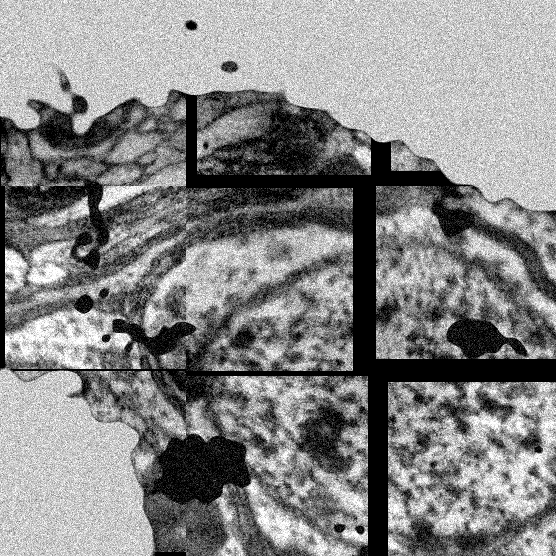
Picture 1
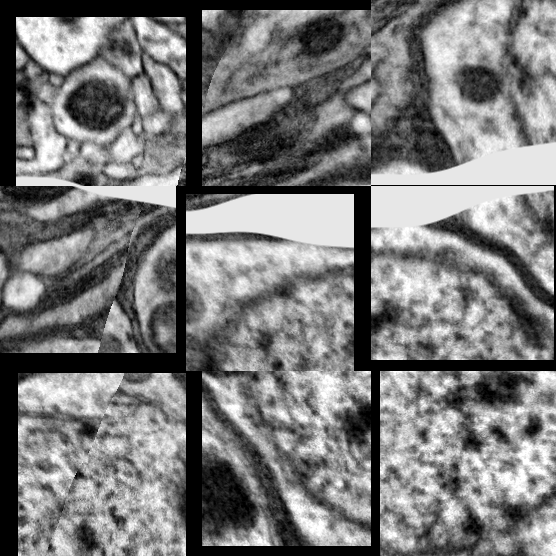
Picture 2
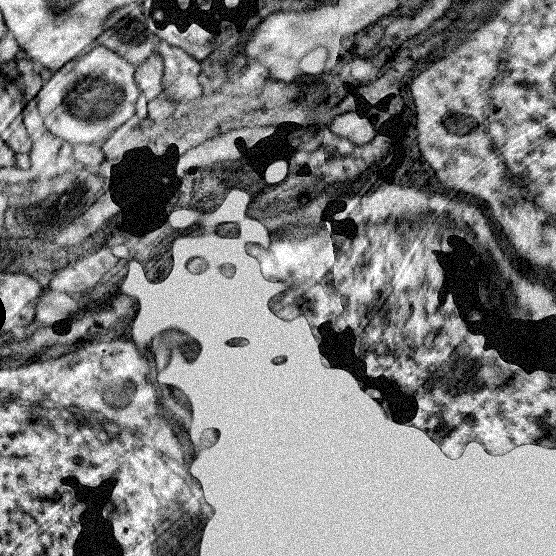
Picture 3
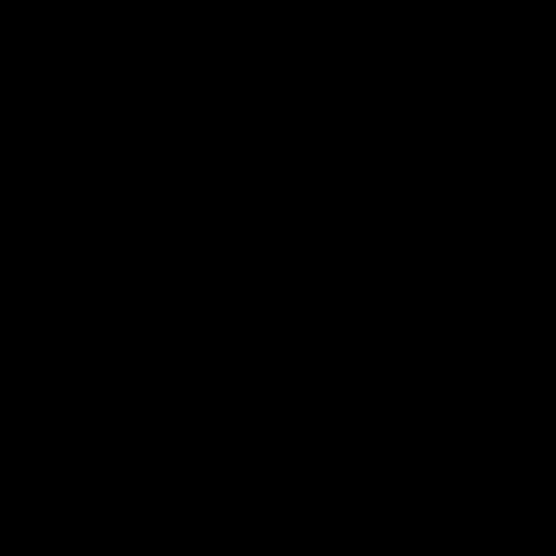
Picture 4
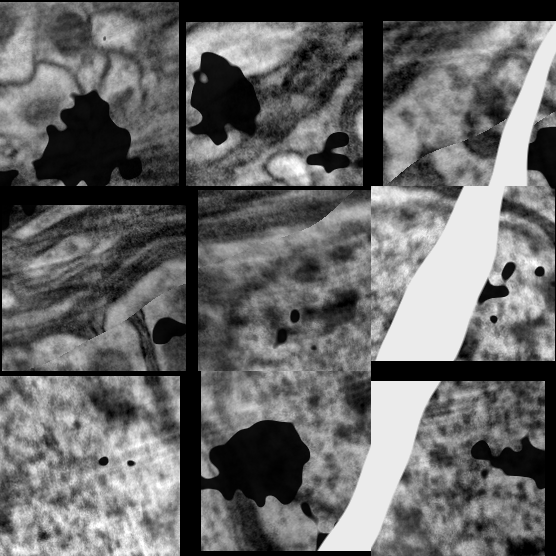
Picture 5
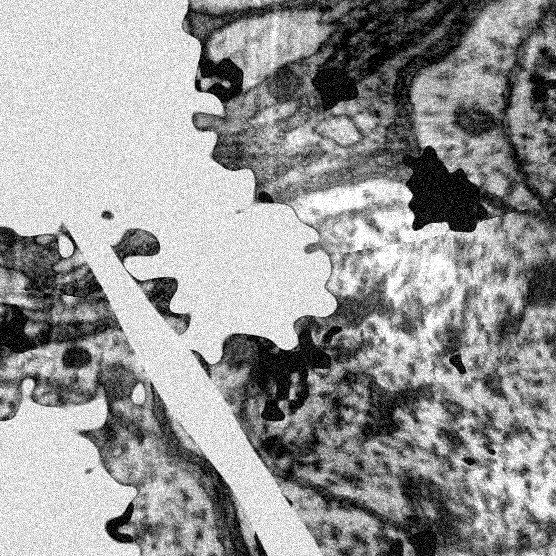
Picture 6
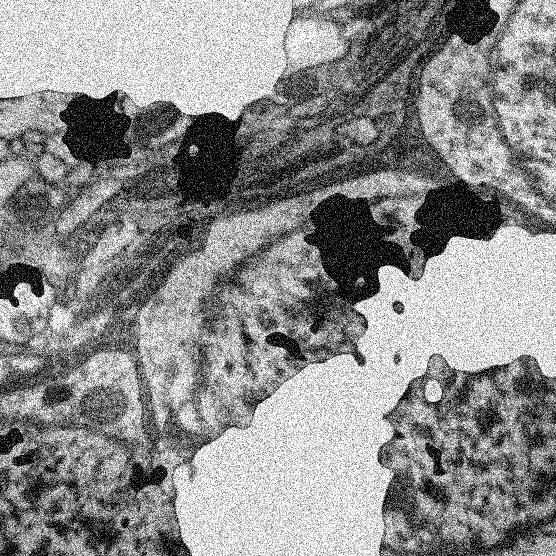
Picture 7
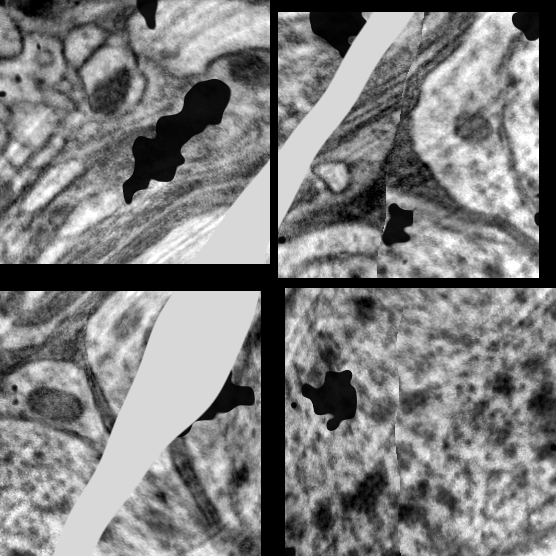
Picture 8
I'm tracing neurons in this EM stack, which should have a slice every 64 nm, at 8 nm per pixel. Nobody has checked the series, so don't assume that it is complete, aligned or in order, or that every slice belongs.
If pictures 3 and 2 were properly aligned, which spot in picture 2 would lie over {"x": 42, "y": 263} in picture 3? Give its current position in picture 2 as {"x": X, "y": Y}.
{"x": 18, "y": 238}

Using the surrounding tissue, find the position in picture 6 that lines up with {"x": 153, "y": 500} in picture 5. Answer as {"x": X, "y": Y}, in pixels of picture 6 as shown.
{"x": 156, "y": 504}

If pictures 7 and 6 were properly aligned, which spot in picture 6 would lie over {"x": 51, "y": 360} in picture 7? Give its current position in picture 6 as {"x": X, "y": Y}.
{"x": 65, "y": 325}

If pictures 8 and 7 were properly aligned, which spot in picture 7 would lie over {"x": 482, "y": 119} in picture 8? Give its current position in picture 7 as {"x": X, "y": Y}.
{"x": 475, "y": 102}

